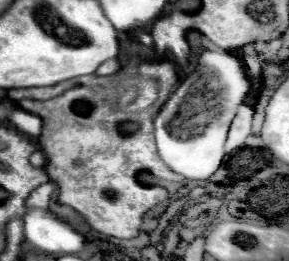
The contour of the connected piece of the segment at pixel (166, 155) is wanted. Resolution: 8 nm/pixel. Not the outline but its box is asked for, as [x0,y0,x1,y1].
[155,50,251,180]

